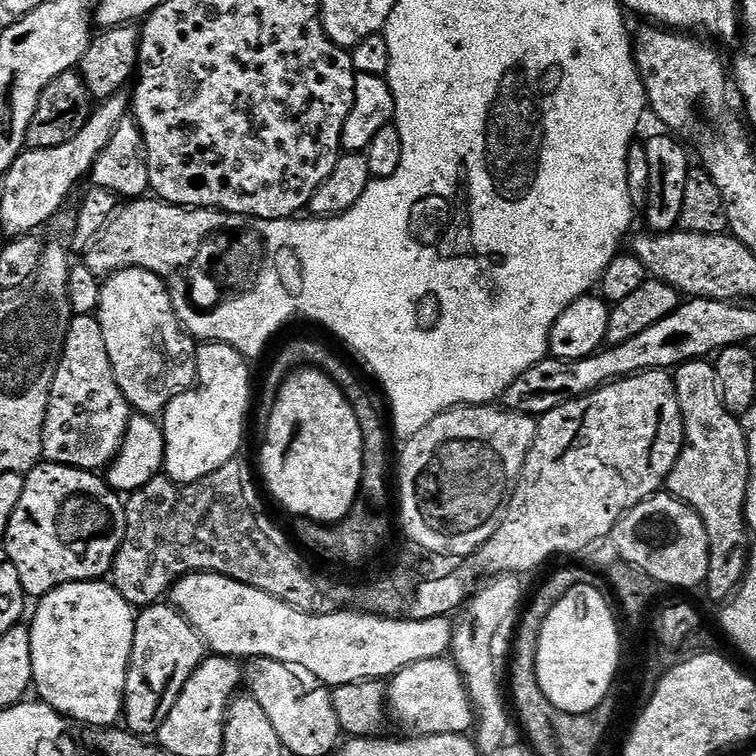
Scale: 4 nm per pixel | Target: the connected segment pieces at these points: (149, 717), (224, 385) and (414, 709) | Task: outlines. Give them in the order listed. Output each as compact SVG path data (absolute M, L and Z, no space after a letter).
M171 603L149 604L135 617L135 621L122 720L127 731L135 736L152 738L159 733L162 722L166 722L166 714L174 710L174 702L178 702L190 674L194 674L196 667L206 659L206 645Z
M204 342L196 349L196 382L191 388L188 388L182 394L175 396L171 402L165 406L162 413L162 427L164 430L164 466L163 475L176 484L189 484L190 482L198 482L202 478L206 478L206 474L214 474L214 470L218 470L222 466L226 466L226 462L237 459L241 455L240 447L244 444L244 423L248 420L248 403L252 400L252 376L248 373L249 361L238 350L231 348L229 344L214 344Z
M448 658L414 662L397 676L391 677L386 688L386 704L389 709L392 707L393 718L396 719L397 726L404 731L401 733L412 738L451 732L464 734L474 724L472 700L464 689L460 671Z

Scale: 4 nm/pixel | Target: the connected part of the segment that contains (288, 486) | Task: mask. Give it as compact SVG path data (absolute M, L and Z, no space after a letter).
M300 366L295 370L289 371L284 383L279 385L275 389L275 392L276 401L272 404L272 413L268 416L268 429L264 432L264 445L260 448L260 468L258 464L258 472L262 477L262 484L266 492L266 487L268 487L269 493L267 492L267 495L269 497L272 495L292 515L292 518L299 518L321 526L333 526L332 524L338 523L339 520L341 522L347 521L348 515L358 504L360 483L362 482L362 454L364 453L362 450L362 426L358 426L358 418L354 414L350 402L344 397L344 392L341 391L339 386L326 373L307 366Z

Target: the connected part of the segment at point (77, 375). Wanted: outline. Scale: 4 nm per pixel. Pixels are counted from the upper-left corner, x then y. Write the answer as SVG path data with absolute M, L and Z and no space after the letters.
M73 315L48 395L46 422L42 430L43 459L49 464L65 464L99 473L107 469L118 454L129 419L130 405L114 378L114 366L110 366L110 354L106 354L106 342L102 339L102 326L96 321L95 315Z

